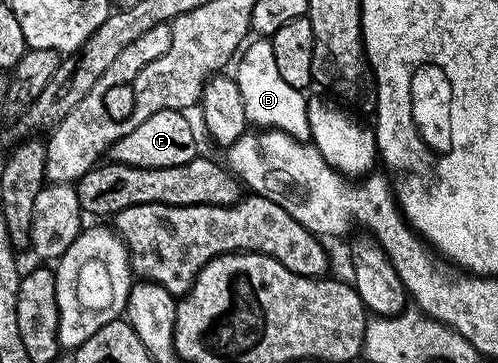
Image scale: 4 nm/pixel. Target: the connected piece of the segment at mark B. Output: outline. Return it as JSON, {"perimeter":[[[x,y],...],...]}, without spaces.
{"perimeter":[[[252,41],[243,47],[238,58],[240,67],[234,71],[236,83],[242,92],[242,104],[246,104],[249,123],[256,128],[281,130],[300,141],[307,141],[311,137],[311,128],[307,120],[308,98],[305,91],[290,88],[290,84],[286,84],[286,80],[278,76],[278,64],[274,64],[271,41]]]}

